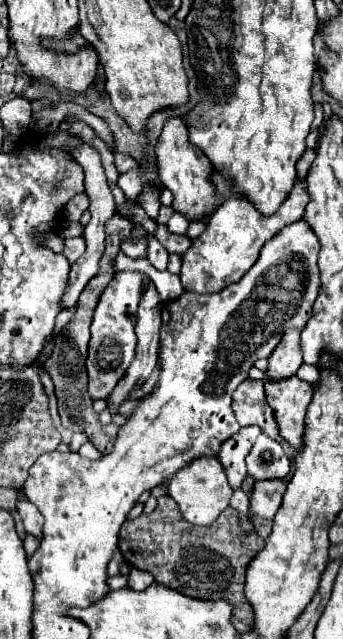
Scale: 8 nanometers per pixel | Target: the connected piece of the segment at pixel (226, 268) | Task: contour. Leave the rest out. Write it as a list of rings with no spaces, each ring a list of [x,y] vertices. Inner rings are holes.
[[[296,178],[296,184],[288,198],[280,204],[280,208],[272,216],[264,216],[254,208],[254,204],[242,196],[232,194],[214,216],[210,216],[208,226],[204,234],[200,236],[200,242],[192,242],[188,252],[182,256],[182,272],[180,280],[184,290],[192,290],[198,294],[214,294],[226,288],[228,284],[238,282],[258,260],[258,254],[266,240],[270,240],[274,234],[278,234],[286,224],[300,220],[306,212],[306,204],[310,202],[308,184],[306,178]]]

